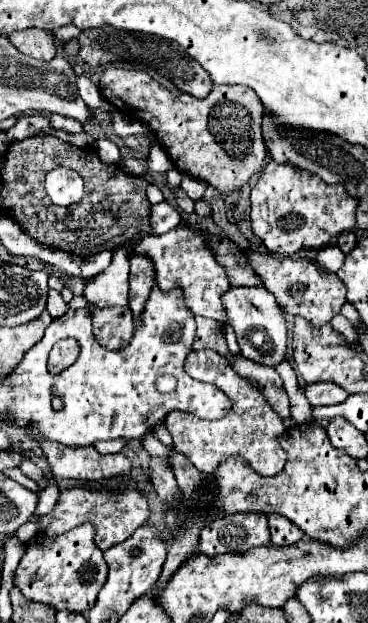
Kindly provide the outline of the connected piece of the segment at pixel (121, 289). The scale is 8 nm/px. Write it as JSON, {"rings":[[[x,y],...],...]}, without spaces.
{"rings":[[[124,247],[114,251],[110,267],[90,279],[84,289],[84,297],[98,305],[98,307],[112,307],[112,305],[128,305],[128,269],[130,257],[126,255]]]}

